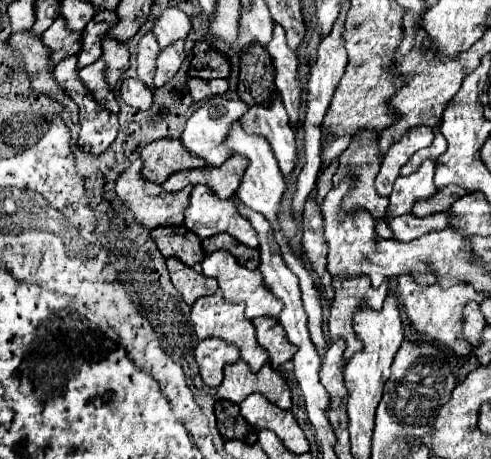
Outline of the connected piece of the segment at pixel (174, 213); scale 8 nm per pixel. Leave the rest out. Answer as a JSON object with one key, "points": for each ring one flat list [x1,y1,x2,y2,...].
{"points":[[136,160,120,174,120,178,116,180,118,198,134,214,136,222,140,222,148,230,162,228,162,226,180,226,182,220,184,220,184,200,186,200,186,206,188,206,188,198,190,198,192,186,186,186,180,192,164,192,158,184,142,180,140,178,140,170,142,170,142,160]]}

